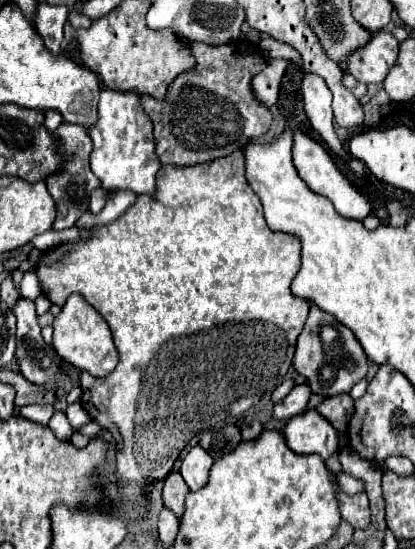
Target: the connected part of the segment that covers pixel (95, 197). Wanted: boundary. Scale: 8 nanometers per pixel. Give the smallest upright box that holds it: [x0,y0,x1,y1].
[90,188,108,214]

